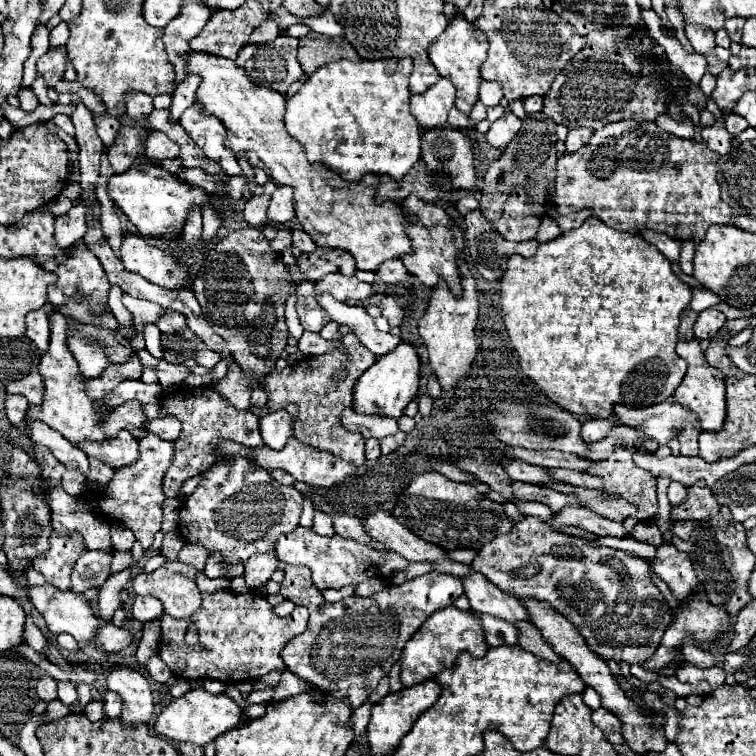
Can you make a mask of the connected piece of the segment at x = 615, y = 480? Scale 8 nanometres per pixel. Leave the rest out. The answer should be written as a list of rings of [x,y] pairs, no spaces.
[[[617,446],[609,459],[603,460],[603,462],[593,462],[585,470],[587,474],[593,474],[593,476],[603,478],[603,486],[609,486],[615,494],[619,494],[621,498],[625,498],[629,504],[633,504],[637,508],[637,514],[635,516],[629,516],[629,518],[623,520],[623,526],[625,526],[627,536],[631,534],[631,530],[633,530],[635,524],[653,520],[655,514],[657,514],[657,478],[651,472],[647,472],[643,468],[637,468],[632,459],[632,454],[635,450],[646,451],[646,448],[644,446],[633,446],[630,448]]]

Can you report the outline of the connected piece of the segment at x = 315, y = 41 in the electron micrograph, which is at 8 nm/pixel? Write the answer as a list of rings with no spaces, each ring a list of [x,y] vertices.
[[[317,32],[307,34],[299,40],[299,62],[305,74],[315,72],[319,66],[335,60],[353,60],[359,62],[359,54],[345,38],[327,38]]]

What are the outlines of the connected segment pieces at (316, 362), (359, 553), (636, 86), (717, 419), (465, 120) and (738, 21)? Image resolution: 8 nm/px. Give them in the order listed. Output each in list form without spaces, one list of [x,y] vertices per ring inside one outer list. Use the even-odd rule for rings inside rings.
[[[347,334],[343,338],[343,344],[347,348],[347,352],[339,352],[333,350],[329,354],[321,354],[321,356],[313,356],[313,358],[303,358],[301,362],[287,366],[287,368],[275,368],[271,370],[263,380],[261,380],[261,388],[267,392],[267,408],[269,412],[277,412],[281,408],[285,408],[289,402],[297,404],[297,420],[295,420],[295,438],[315,450],[321,452],[331,452],[333,456],[351,462],[355,466],[361,466],[365,462],[365,452],[363,452],[363,436],[361,434],[353,434],[347,432],[341,424],[339,424],[339,414],[341,410],[345,410],[347,406],[351,406],[353,400],[353,386],[357,382],[357,378],[375,362],[375,356],[363,346],[359,344],[359,340],[353,334]],[[339,368],[345,368],[347,380],[341,384],[333,384],[331,382],[331,374]]]
[[[297,526],[295,532],[281,536],[275,544],[275,556],[285,562],[285,564],[293,564],[293,566],[307,566],[313,572],[313,584],[319,590],[325,588],[341,588],[345,584],[359,584],[363,580],[369,578],[383,578],[389,580],[391,574],[395,570],[403,570],[407,568],[407,560],[401,560],[401,556],[397,556],[395,552],[379,552],[373,550],[371,546],[359,544],[355,540],[349,538],[341,538],[341,536],[319,536],[317,532]]]
[[[639,24],[637,28],[637,36],[631,40],[617,40],[615,30],[599,30],[599,32],[589,32],[587,34],[587,48],[581,50],[553,80],[551,90],[545,94],[545,116],[553,118],[557,124],[565,124],[567,128],[591,128],[591,130],[601,130],[605,124],[611,122],[619,122],[619,120],[657,120],[657,116],[667,112],[667,104],[665,98],[661,96],[661,72],[655,70],[651,76],[643,74],[643,54],[649,50],[655,50],[655,46],[651,44],[651,38],[647,34],[645,24]]]
[[[693,338],[693,340],[679,340],[677,342],[677,348],[675,352],[687,362],[687,374],[681,382],[681,386],[675,390],[675,400],[683,406],[683,408],[689,408],[691,412],[697,414],[699,422],[701,422],[701,428],[703,430],[717,430],[721,428],[723,420],[725,420],[725,382],[723,382],[723,376],[717,368],[711,368],[705,360],[705,354],[703,350],[699,348],[699,340]]]
[[[453,108],[453,110],[449,112],[449,126],[451,126],[451,128],[457,128],[457,130],[465,130],[465,128],[471,126],[471,122],[469,122],[469,116],[467,116],[467,114],[463,114],[461,110]]]
[[[729,18],[729,20],[725,22],[725,30],[727,30],[731,42],[739,42],[739,40],[741,40],[743,24],[745,24],[745,18]]]

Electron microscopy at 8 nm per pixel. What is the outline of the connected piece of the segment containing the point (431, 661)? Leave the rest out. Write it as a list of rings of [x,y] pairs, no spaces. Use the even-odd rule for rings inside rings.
[[[449,606],[445,610],[439,610],[431,614],[423,626],[411,636],[411,640],[405,644],[401,654],[401,684],[403,688],[421,684],[423,680],[433,678],[437,672],[451,668],[459,656],[459,652],[471,652],[475,658],[485,656],[487,652],[481,620],[475,618],[473,612],[457,610],[455,606]]]

